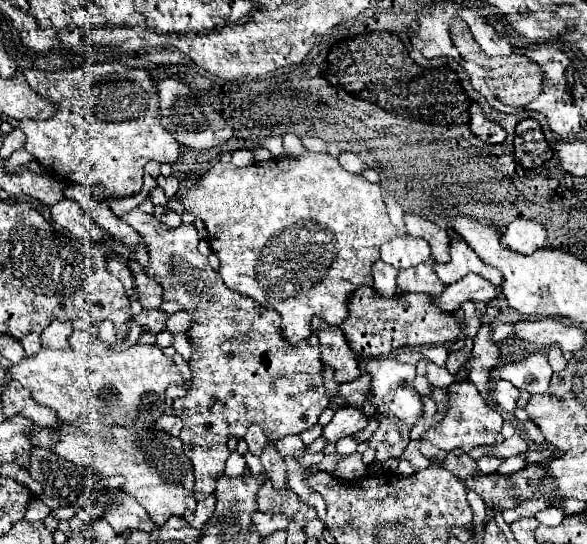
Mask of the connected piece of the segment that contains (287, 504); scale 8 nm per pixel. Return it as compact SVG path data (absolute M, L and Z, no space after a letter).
M264 481L256 495L258 511L268 511L268 513L284 513L298 525L306 527L310 519L316 517L316 509L312 505L306 505L304 501L298 499L298 495L292 489L274 489L272 481Z

